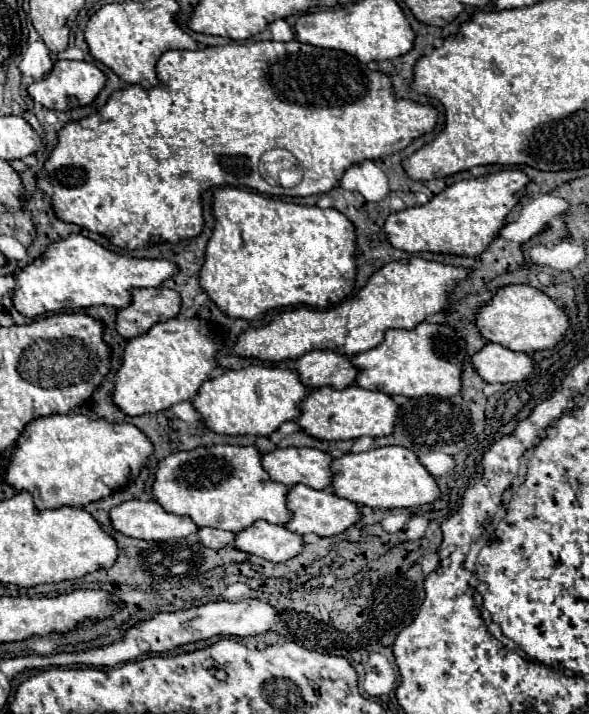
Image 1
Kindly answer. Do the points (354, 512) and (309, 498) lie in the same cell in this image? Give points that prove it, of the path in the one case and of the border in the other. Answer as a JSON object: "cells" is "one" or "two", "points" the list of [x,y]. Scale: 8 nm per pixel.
{"cells":"one","points":[[311,508]]}

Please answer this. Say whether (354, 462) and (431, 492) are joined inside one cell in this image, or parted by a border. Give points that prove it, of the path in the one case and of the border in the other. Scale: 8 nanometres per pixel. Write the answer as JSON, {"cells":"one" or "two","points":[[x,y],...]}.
{"cells":"one","points":[[373,463],[419,479]]}

